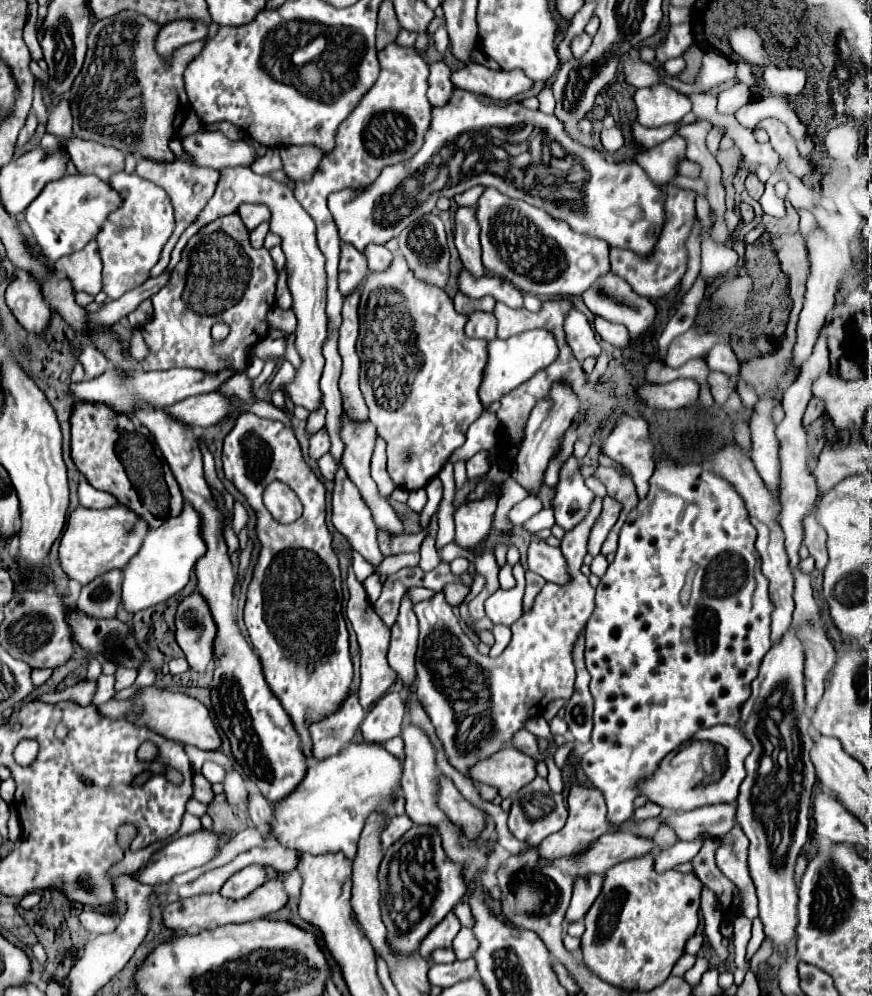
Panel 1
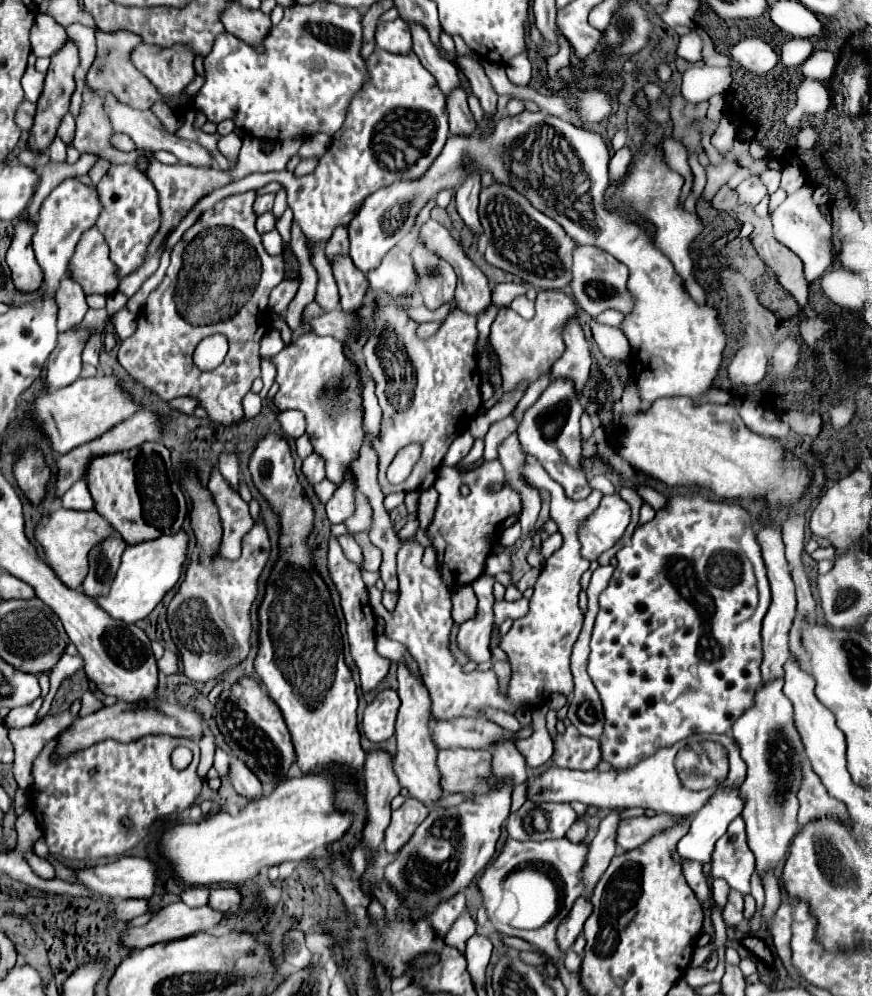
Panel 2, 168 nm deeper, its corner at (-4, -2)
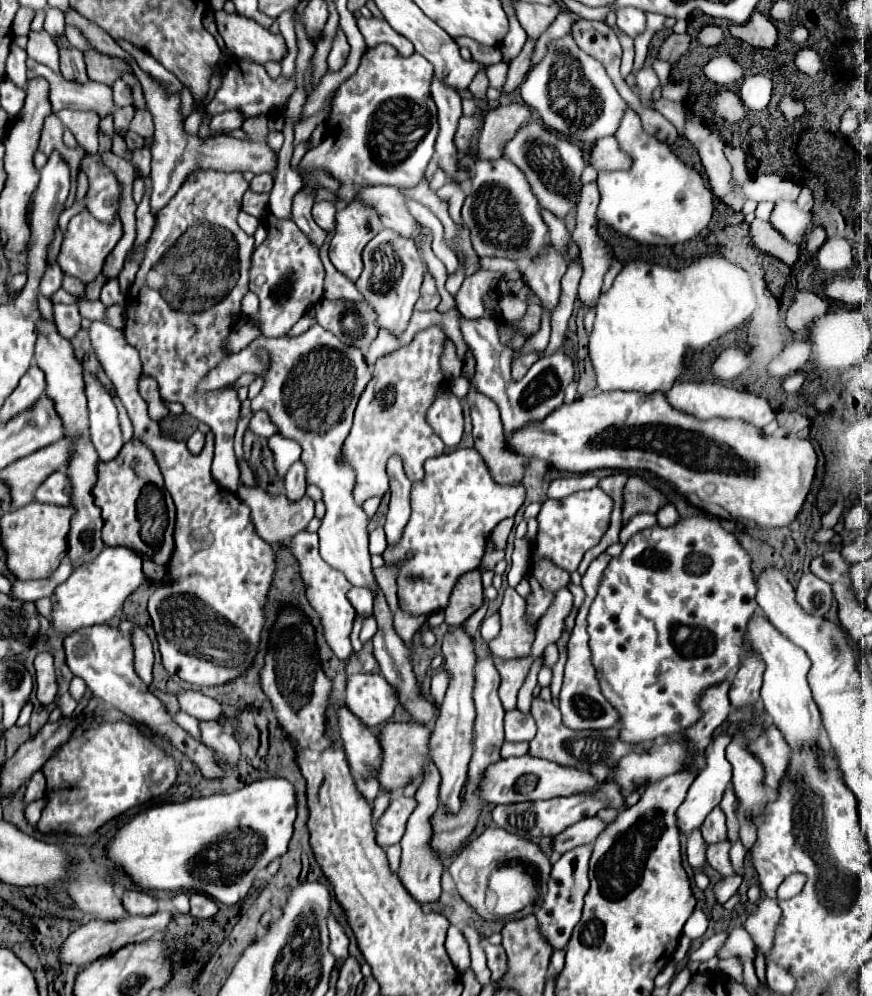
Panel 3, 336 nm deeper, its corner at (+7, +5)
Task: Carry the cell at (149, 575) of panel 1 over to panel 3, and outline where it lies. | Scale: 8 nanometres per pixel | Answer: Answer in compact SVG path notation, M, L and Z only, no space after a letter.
M104 548L94 560L78 566L70 578L56 586L52 594L52 626L58 632L72 634L80 628L104 624L122 608L124 600L144 582L140 556L130 548Z

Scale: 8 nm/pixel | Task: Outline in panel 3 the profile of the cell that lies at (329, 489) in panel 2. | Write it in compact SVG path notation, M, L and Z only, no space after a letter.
M238 488L238 496L252 510L256 530L268 542L288 542L294 532L300 532L314 518L314 500L304 496L298 504L290 504L285 495L270 494L262 488Z

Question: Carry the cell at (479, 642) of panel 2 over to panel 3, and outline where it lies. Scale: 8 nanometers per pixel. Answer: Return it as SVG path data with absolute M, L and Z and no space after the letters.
M464 626L452 630L450 634L444 636L442 640L442 654L444 654L444 670L450 676L450 684L440 708L440 714L434 722L432 736L430 736L430 758L440 770L442 784L440 784L440 794L438 802L448 814L456 814L460 810L460 790L466 780L468 772L468 762L472 756L472 728L474 728L474 700L472 700L472 688L474 688L474 664L476 664L476 654L474 654L474 642L466 634Z

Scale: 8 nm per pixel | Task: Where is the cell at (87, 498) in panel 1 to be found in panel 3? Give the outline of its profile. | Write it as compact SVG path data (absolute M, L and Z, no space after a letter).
M64 472L50 474L38 486L34 498L36 498L36 502L42 502L42 504L68 506L68 502L70 502L70 482L66 480L66 474Z

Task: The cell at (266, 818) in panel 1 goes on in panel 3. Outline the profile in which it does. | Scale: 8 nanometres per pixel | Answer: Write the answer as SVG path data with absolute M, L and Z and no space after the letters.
M200 722L200 740L204 744L210 744L210 748L214 748L224 760L236 764L240 756L238 742L234 734L226 732L220 722Z

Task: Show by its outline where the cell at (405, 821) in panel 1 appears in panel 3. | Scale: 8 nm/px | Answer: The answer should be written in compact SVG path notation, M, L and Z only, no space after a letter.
M396 794L390 800L390 806L382 814L382 818L376 822L376 842L382 848L388 848L392 844L398 844L402 840L402 832L406 830L406 820L410 818L410 812L414 810L414 798L406 798L402 794Z

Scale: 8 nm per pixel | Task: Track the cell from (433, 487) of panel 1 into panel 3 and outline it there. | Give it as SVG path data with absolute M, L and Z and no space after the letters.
M382 528L370 532L370 554L382 554L386 550L386 536Z

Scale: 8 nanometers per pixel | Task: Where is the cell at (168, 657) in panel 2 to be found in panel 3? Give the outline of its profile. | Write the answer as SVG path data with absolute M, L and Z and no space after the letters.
M134 626L134 630L130 632L130 642L134 648L134 668L136 674L150 684L152 682L152 664L154 664L154 652L152 652L152 642L146 636L146 632L138 626Z

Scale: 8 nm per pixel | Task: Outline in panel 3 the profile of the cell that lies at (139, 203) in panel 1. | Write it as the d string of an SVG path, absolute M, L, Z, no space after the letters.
M86 156L80 164L80 170L86 172L90 182L90 190L84 198L86 208L96 220L112 222L114 214L118 212L118 196L120 196L116 176L96 156Z

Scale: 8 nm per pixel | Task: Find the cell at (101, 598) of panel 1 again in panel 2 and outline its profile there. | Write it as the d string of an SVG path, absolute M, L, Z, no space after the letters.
M121 535L109 537L109 541L101 543L91 551L89 559L89 575L85 577L85 583L77 590L85 593L91 599L97 599L101 595L107 595L111 589L111 583L117 575L117 569L121 565L121 555L125 551L127 543Z

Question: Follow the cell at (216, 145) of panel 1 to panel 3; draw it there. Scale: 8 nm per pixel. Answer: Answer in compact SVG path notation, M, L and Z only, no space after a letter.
M28 58L28 80L34 78L44 78L50 84L50 102L52 102L52 110L60 112L64 108L68 110L96 110L100 116L106 116L114 110L114 102L112 102L112 88L98 84L98 82L86 82L86 84L76 84L70 82L66 78L62 78L62 74L52 72L48 66L38 64L36 60Z

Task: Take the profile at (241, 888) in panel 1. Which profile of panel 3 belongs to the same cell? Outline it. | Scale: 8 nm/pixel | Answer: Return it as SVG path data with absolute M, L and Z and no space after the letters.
M198 894L190 896L190 914L194 918L206 920L206 918L212 918L216 912L218 912L218 906L208 896L198 896Z

